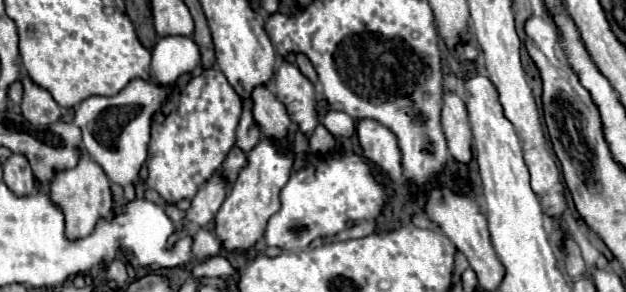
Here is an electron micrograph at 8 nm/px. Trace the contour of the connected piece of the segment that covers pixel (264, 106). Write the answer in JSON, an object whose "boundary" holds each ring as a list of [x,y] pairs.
{"boundary":[[[263,85],[253,91],[253,117],[263,137],[287,137],[287,129],[291,129],[283,103]]]}

